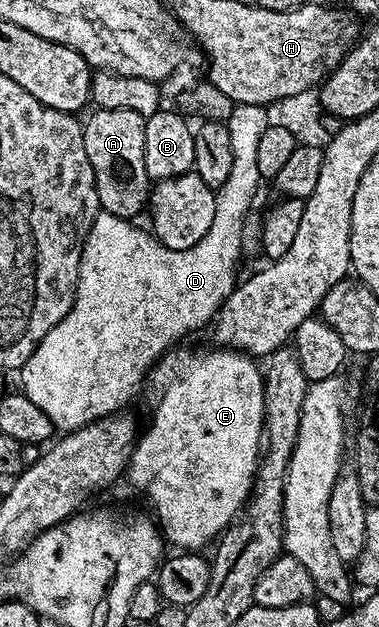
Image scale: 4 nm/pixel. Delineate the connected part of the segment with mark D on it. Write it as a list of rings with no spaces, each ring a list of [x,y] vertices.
[[[234,105],[230,118],[224,124],[228,140],[232,142],[232,171],[227,181],[216,191],[216,215],[208,235],[184,251],[172,251],[160,243],[153,232],[137,229],[133,220],[118,218],[114,214],[99,211],[86,236],[80,259],[78,286],[68,315],[34,348],[34,353],[22,364],[21,392],[40,411],[48,415],[55,430],[79,429],[88,423],[109,417],[127,408],[142,380],[162,360],[163,356],[179,344],[181,337],[194,333],[211,324],[220,307],[232,295],[239,280],[238,260],[244,254],[242,232],[246,217],[255,208],[254,196],[258,184],[263,184],[260,175],[260,135],[271,125],[272,117],[260,105]]]

